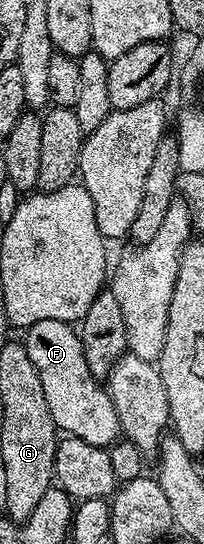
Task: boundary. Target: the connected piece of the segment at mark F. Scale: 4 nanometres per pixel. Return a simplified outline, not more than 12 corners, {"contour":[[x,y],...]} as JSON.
{"contour":[[34,322],[22,343],[57,429],[108,448],[121,435],[80,332]]}

